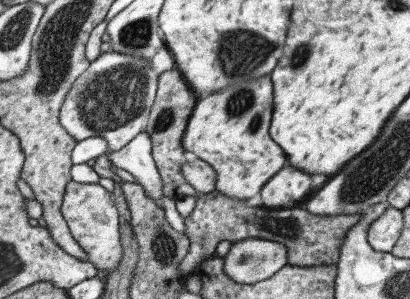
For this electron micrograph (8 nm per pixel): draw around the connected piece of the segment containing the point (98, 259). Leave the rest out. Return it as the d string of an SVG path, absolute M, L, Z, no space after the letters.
M72 180L66 184L63 196L61 212L73 238L80 248L88 253L88 262L96 267L100 277L106 278L106 275L118 268L118 264L122 262L119 213L113 193L98 183L78 183Z

